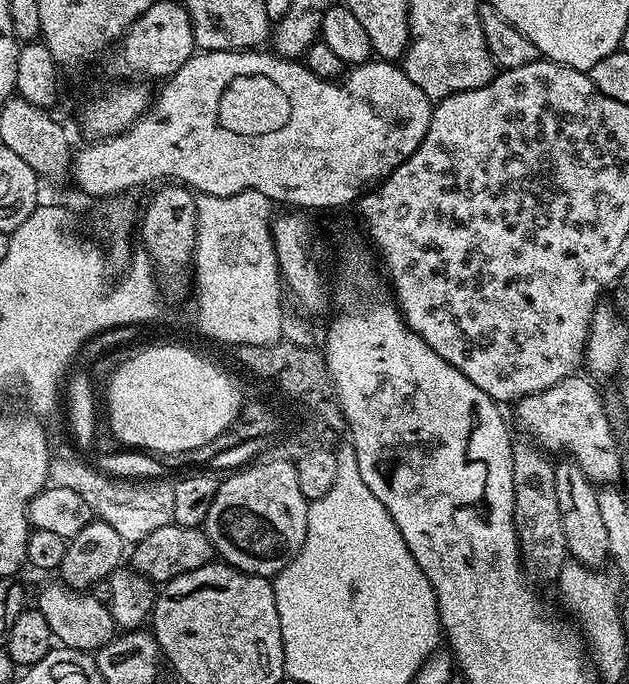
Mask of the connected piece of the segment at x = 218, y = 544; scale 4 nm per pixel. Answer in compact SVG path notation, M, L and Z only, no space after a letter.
M278 460L265 465L252 462L220 480L220 489L214 494L214 502L210 502L210 514L206 514L202 527L210 538L213 553L223 563L240 572L272 578L297 556L306 542L309 503L298 486L293 461Z

